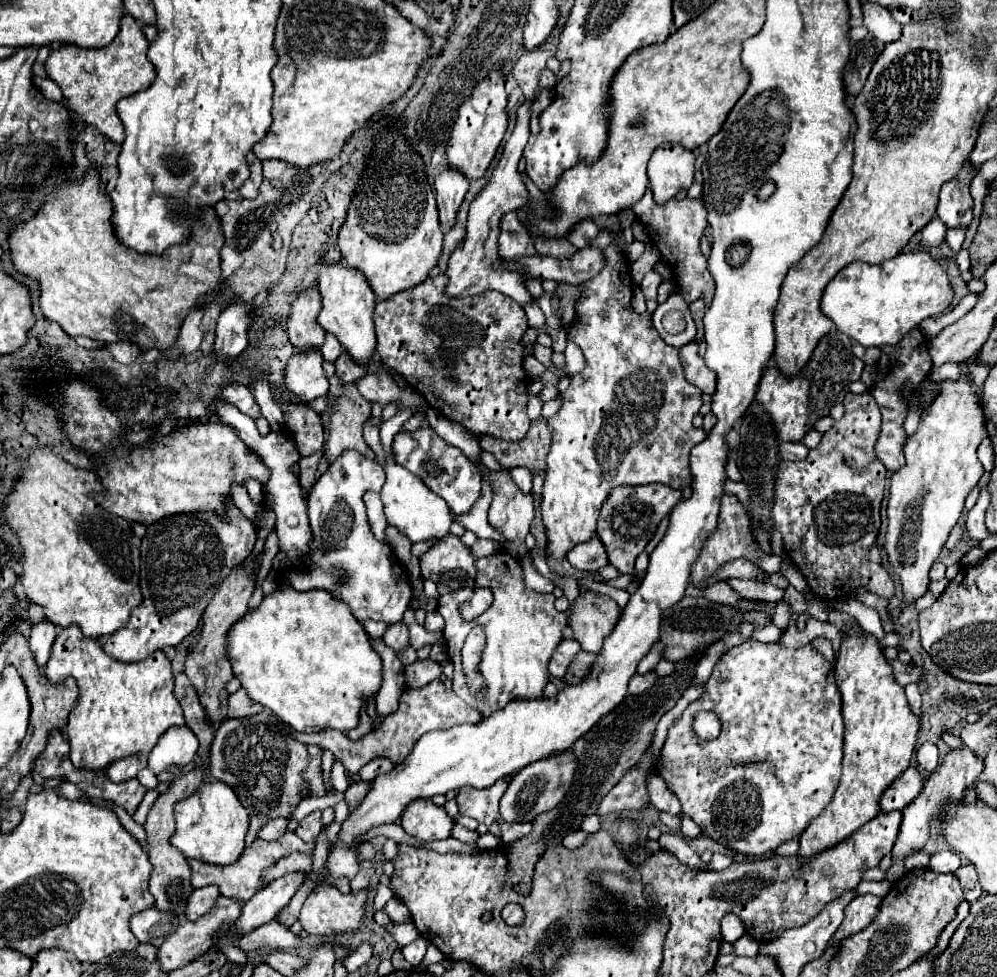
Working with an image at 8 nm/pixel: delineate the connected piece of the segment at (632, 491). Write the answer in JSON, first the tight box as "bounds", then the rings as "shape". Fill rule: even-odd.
{"bounds":[597,485,681,579],"shape":[[[619,485],[611,489],[609,497],[601,505],[601,513],[597,519],[597,537],[601,539],[607,559],[613,567],[619,569],[621,575],[631,575],[633,579],[641,579],[635,575],[635,559],[641,551],[645,551],[649,539],[653,537],[661,519],[681,501],[681,491],[675,491],[667,485]]]}

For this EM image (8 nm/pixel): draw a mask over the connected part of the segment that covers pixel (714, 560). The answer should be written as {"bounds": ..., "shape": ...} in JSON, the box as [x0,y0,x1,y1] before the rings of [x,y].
{"bounds":[691,493,786,589],"shape":[[[725,493],[723,499],[721,499],[721,511],[719,511],[717,529],[711,533],[711,539],[707,539],[707,543],[703,545],[703,551],[699,551],[699,555],[697,555],[697,559],[695,559],[693,567],[691,567],[693,585],[703,589],[703,581],[709,575],[713,575],[725,561],[731,561],[731,559],[737,559],[737,557],[747,557],[747,560],[758,563],[770,575],[777,573],[783,559],[786,559],[786,556],[783,558],[783,556],[759,553],[757,551],[757,545],[755,545],[751,533],[749,533],[749,519],[747,519],[745,507],[741,505],[741,501],[735,495]]]}

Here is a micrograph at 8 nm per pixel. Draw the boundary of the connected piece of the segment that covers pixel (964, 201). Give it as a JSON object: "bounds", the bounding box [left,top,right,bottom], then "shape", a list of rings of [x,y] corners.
{"bounds":[937,167,975,227],"shape":[[[963,167],[961,173],[947,181],[943,187],[941,187],[941,199],[939,199],[939,207],[937,207],[937,215],[939,219],[947,225],[947,227],[969,227],[971,225],[971,219],[973,219],[973,199],[969,195],[969,185],[973,181],[975,175],[971,175],[971,167]]]}

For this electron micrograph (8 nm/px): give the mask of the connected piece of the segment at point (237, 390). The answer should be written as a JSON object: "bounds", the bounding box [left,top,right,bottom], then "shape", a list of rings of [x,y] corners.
{"bounds":[221,381,261,419],"shape":[[[231,381],[231,383],[227,383],[227,385],[223,385],[223,387],[221,387],[221,397],[223,397],[227,403],[235,405],[241,413],[249,415],[251,419],[261,417],[259,405],[255,403],[253,393],[251,393],[245,385],[239,385],[239,383],[233,383],[233,381]]]}

